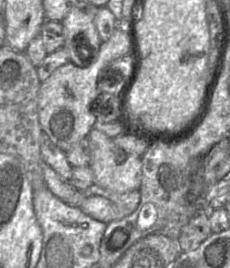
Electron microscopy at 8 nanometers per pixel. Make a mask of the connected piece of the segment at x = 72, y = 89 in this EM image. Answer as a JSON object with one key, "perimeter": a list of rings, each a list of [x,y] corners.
{"perimeter":[[[123,26],[117,27],[107,41],[100,45],[95,60],[84,67],[67,62],[58,67],[40,83],[38,91],[38,116],[43,132],[63,152],[69,151],[76,143],[86,138],[97,121],[91,110],[91,103],[100,96],[97,88],[99,73],[112,61],[129,53],[129,37]]]}

